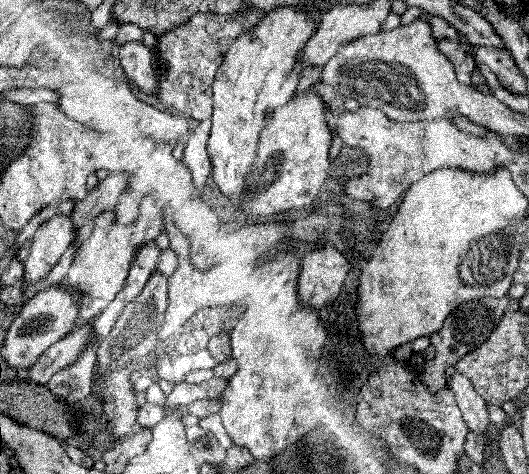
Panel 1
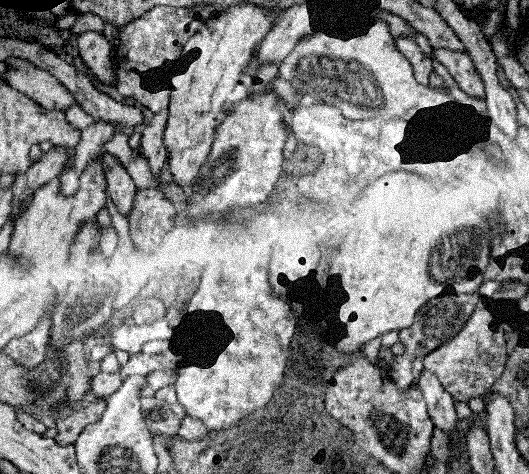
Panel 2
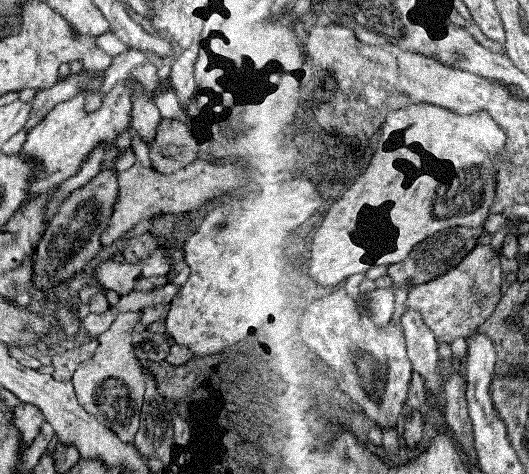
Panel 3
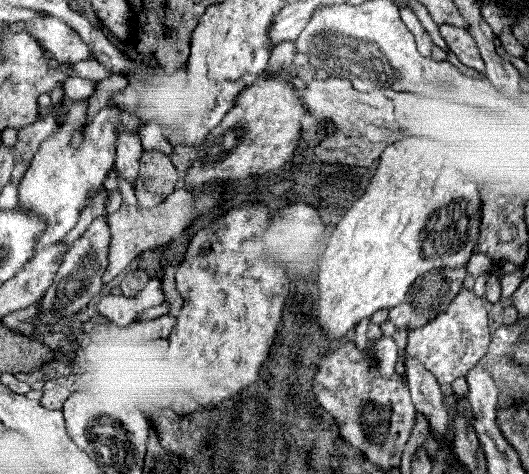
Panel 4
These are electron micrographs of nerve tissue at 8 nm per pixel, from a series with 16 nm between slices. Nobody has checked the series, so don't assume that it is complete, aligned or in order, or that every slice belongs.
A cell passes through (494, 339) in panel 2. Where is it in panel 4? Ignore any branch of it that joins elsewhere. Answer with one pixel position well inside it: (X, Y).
(451, 346)

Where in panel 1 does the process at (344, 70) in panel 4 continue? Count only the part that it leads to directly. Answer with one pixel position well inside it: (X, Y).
(439, 95)

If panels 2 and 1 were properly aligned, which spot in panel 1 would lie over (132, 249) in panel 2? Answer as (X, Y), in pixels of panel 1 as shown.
(191, 269)

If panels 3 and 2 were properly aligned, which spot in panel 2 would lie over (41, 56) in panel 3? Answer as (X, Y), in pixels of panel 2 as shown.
(10, 139)

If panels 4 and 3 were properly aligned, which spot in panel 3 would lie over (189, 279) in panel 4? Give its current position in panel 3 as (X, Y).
(199, 251)

